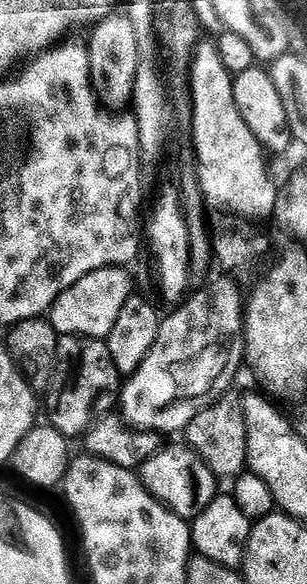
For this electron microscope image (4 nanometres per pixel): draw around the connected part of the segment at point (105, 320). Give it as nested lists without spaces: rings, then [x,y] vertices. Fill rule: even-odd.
[[[126,267],[102,268],[85,274],[69,290],[65,290],[55,299],[49,313],[49,322],[60,336],[91,336],[94,340],[106,340],[113,330],[113,322],[121,315],[125,302],[133,294],[131,276]]]

